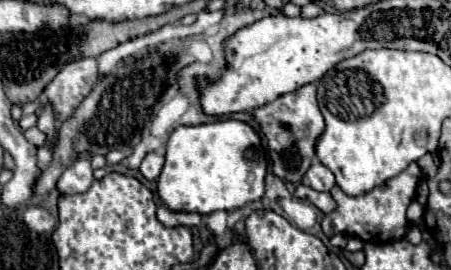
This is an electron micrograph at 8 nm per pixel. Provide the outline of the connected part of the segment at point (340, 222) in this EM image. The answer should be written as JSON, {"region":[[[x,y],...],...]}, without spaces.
{"region":[[[411,163],[403,173],[399,173],[397,177],[389,179],[387,183],[375,187],[373,191],[369,191],[365,195],[349,197],[347,193],[343,193],[343,189],[339,185],[335,185],[331,189],[331,195],[337,201],[337,209],[323,217],[323,221],[321,221],[323,233],[327,237],[333,237],[335,233],[355,235],[367,243],[385,243],[385,241],[395,241],[395,239],[405,237],[405,233],[409,229],[409,221],[405,217],[405,211],[407,211],[409,203],[413,201],[421,179],[423,179],[423,173],[421,173],[419,165]]]}

